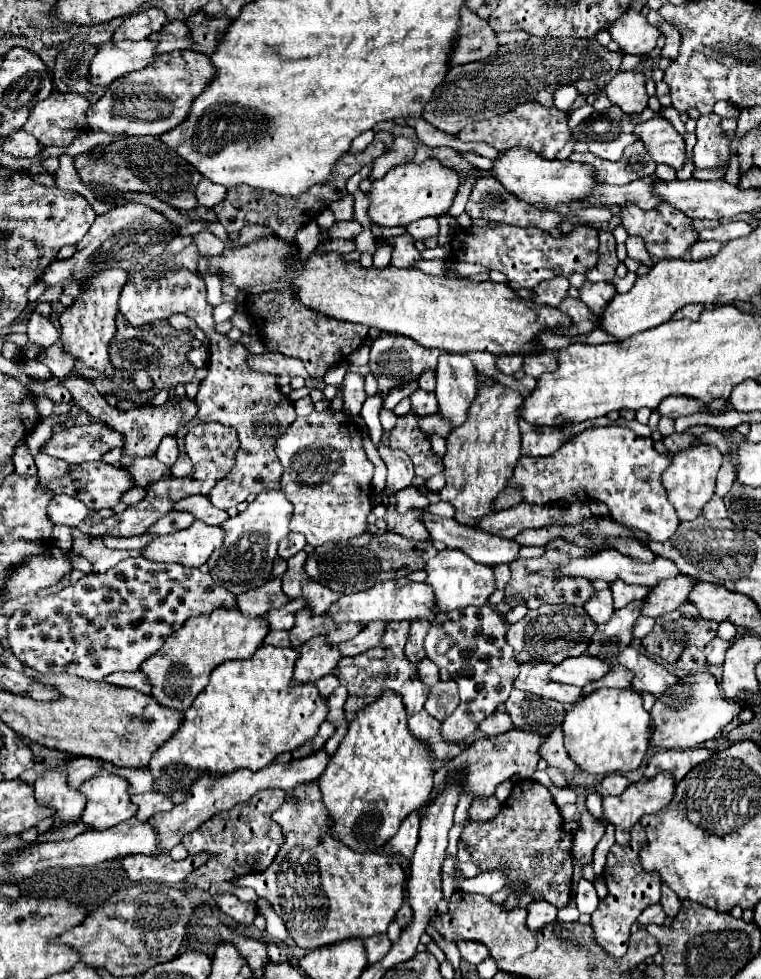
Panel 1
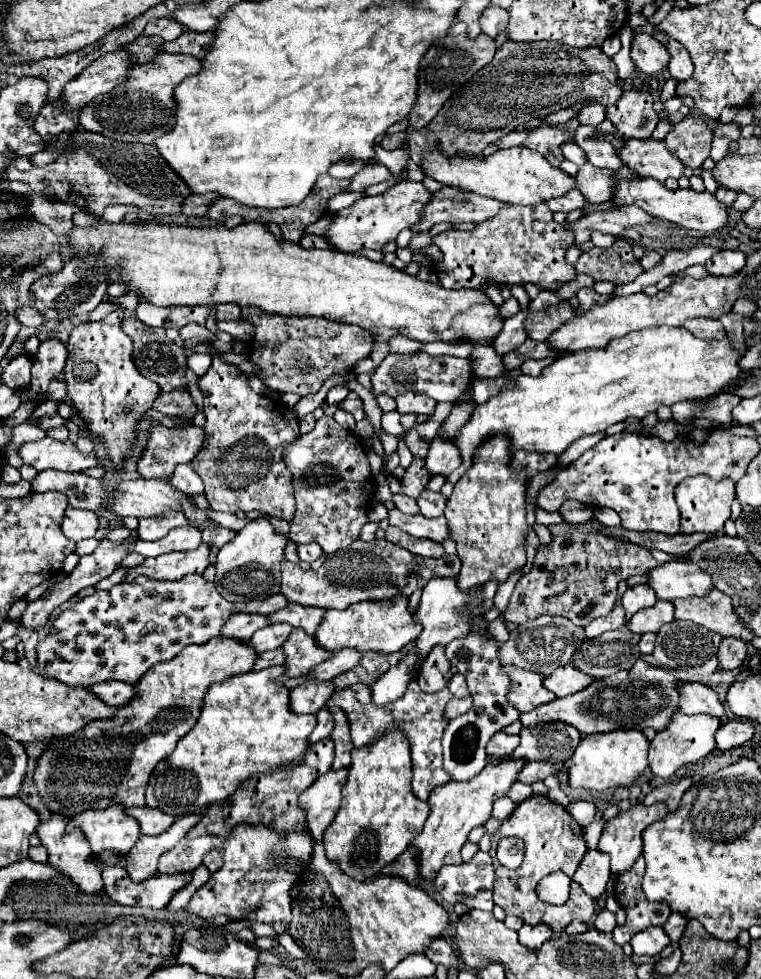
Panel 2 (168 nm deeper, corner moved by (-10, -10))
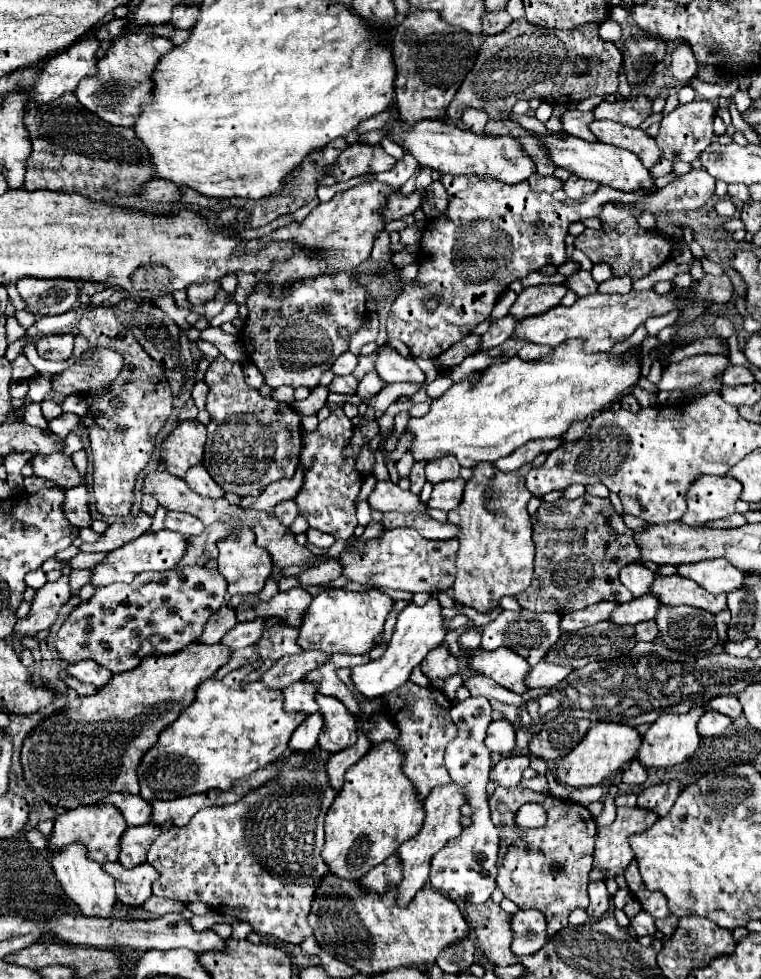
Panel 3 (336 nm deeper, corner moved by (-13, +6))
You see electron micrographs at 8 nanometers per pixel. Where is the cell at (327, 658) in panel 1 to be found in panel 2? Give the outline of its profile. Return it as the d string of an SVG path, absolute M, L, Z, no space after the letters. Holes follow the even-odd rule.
M306 680L290 690L290 708L298 714L316 714L334 694L332 680Z

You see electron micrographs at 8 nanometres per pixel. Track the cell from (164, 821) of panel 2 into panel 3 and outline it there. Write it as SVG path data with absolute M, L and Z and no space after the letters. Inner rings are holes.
M125 792L109 794L107 798L99 800L97 804L111 804L111 806L115 806L123 814L127 826L141 826L141 824L149 822L149 816L151 816L149 802L145 802L143 798L139 798L135 794L125 794Z

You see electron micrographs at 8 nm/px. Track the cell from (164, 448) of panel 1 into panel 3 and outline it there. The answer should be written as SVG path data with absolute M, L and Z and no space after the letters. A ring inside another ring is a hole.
M201 464L187 472L185 482L193 492L197 492L201 496L207 496L207 498L223 498L225 496L223 488L219 488L219 484L205 472L205 468Z

